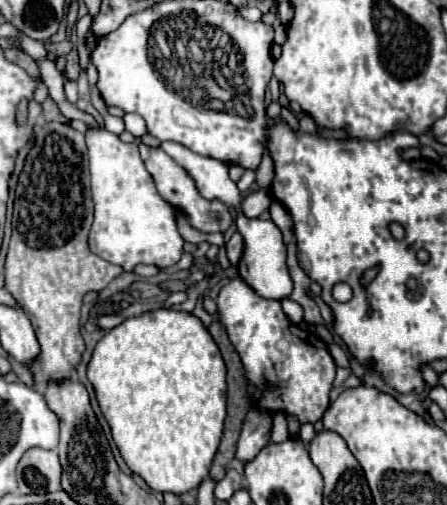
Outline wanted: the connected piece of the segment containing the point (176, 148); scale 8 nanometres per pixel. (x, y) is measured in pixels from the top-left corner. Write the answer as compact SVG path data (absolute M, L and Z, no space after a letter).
M162 142L162 150L170 154L180 166L188 170L188 174L194 178L200 194L206 196L216 196L218 200L226 202L228 206L238 208L240 200L240 190L238 186L230 180L228 176L228 164L210 156L202 156L196 152L190 152L178 142Z

